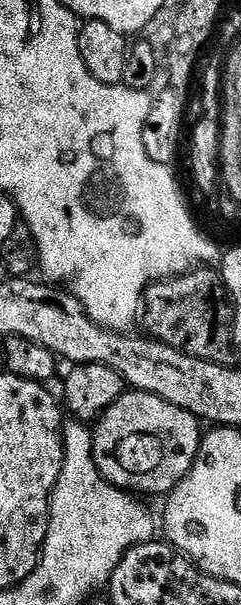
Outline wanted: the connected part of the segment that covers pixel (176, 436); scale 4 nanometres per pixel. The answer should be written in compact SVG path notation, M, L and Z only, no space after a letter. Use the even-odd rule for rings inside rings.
M136 390L126 391L103 415L105 423L98 423L93 437L93 452L97 468L106 480L116 488L133 494L146 492L149 496L161 496L173 491L179 481L188 477L189 460L193 460L193 448L197 448L197 429L193 428L191 413L158 396Z

